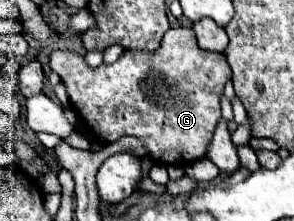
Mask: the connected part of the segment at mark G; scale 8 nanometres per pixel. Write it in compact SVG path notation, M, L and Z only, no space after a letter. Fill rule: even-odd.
M187 27L169 29L157 51L125 51L111 65L103 63L99 67L89 67L85 57L75 51L53 51L49 55L49 65L61 77L77 117L93 141L107 145L125 135L137 137L145 145L149 157L163 165L189 165L191 161L205 157L217 121L221 119L219 97L231 77L225 55L203 51L195 41L193 31Z

